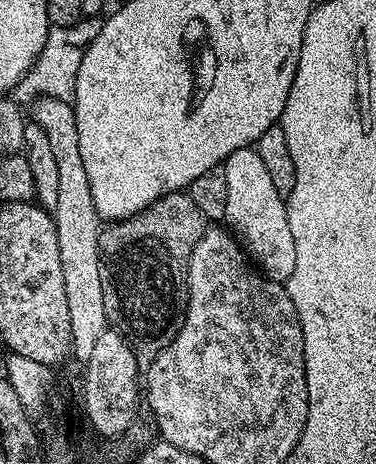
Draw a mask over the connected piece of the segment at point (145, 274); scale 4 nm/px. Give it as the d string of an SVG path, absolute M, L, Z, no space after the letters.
M180 191L157 199L124 221L110 222L99 234L105 313L108 322L115 323L123 317L131 328L129 337L141 371L150 369L155 356L177 335L180 327L177 314L187 307L189 259L197 239L207 228L206 215L187 191Z

